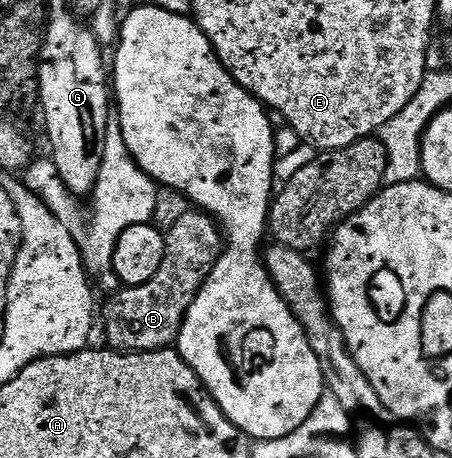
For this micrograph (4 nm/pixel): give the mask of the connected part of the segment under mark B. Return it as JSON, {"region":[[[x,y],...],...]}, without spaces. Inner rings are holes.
{"region":[[[188,209],[172,229],[164,233],[164,257],[156,277],[139,287],[126,287],[113,296],[114,303],[101,308],[100,319],[106,322],[106,339],[119,353],[160,351],[177,344],[184,317],[196,301],[204,281],[222,255],[224,236],[213,215],[201,209]]]}

